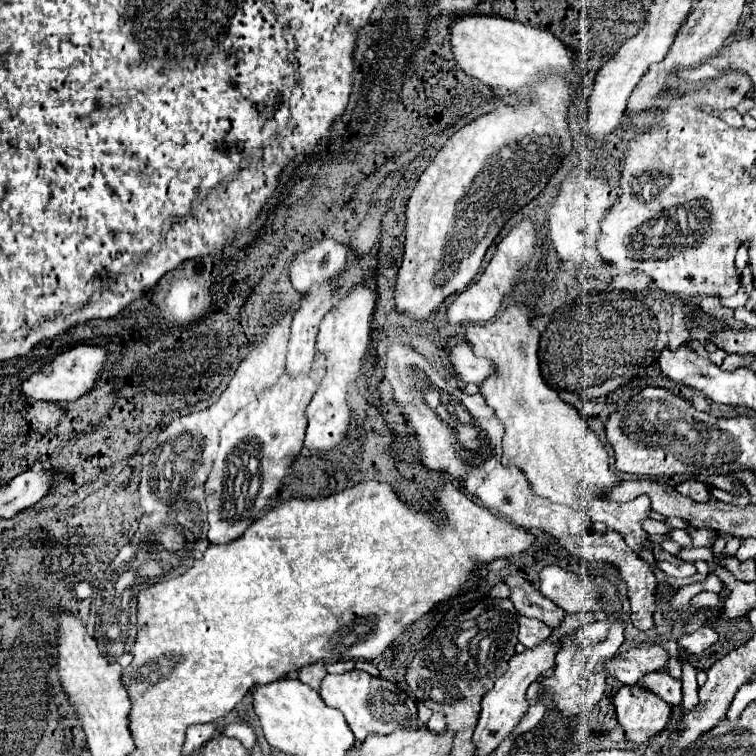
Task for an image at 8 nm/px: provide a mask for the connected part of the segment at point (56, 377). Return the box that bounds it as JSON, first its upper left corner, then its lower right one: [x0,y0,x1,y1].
[19,344,107,402]

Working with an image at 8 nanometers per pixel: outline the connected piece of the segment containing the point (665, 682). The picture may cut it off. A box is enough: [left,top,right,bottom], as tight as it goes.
[637,672,681,706]

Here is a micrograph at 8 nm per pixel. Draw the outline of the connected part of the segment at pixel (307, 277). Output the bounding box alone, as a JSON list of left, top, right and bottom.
[289,238,345,294]

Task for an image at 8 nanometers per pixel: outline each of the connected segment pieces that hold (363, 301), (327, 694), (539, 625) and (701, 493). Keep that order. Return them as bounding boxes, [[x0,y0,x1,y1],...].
[[305,278,377,450],[319,670,417,742],[519,616,551,648],[675,480,709,502]]

